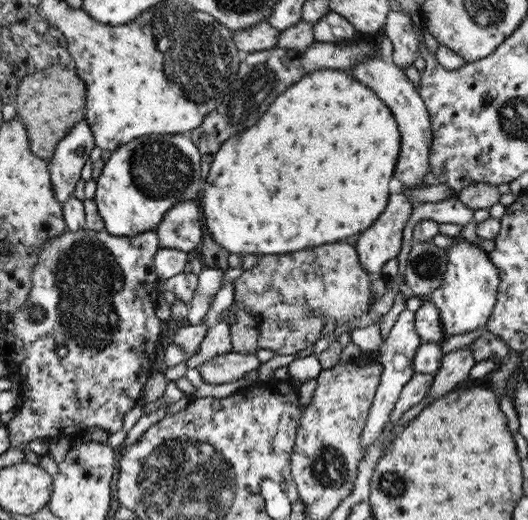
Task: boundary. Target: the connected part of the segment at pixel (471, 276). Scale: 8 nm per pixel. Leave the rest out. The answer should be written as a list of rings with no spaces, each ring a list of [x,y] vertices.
[[[460,236],[453,238],[452,246],[445,251],[445,255],[447,255],[447,267],[443,282],[439,288],[430,292],[427,300],[439,311],[440,323],[446,340],[455,334],[465,334],[486,324],[497,303],[499,273],[489,260],[487,252]]]

